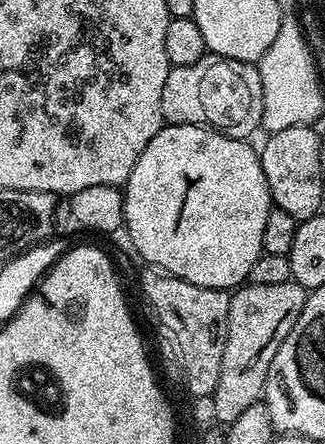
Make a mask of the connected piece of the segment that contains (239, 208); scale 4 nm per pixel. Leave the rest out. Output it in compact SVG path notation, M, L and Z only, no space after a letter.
M162 126L143 148L143 156L125 181L124 229L148 265L203 288L232 291L246 281L251 264L263 253L263 228L271 199L261 160L248 141L232 138L207 126Z

